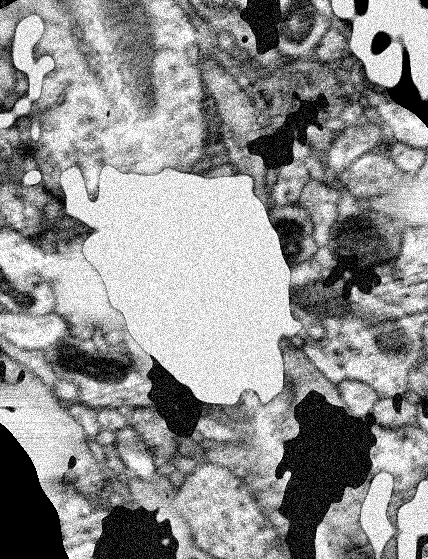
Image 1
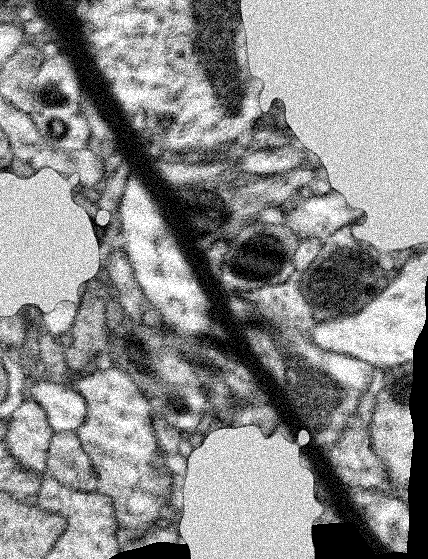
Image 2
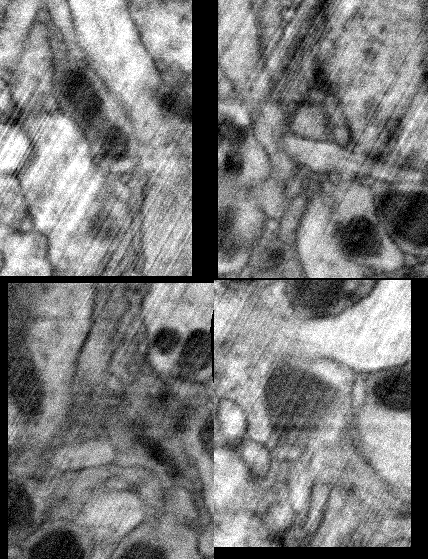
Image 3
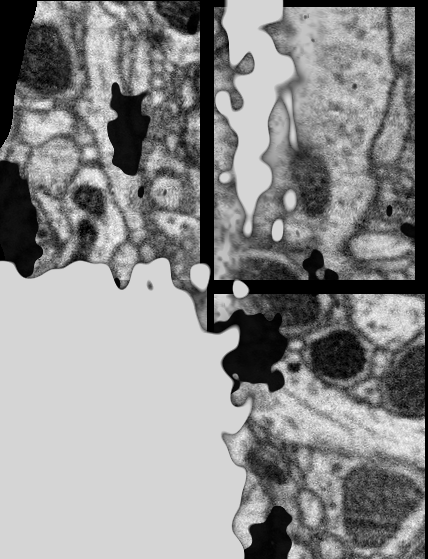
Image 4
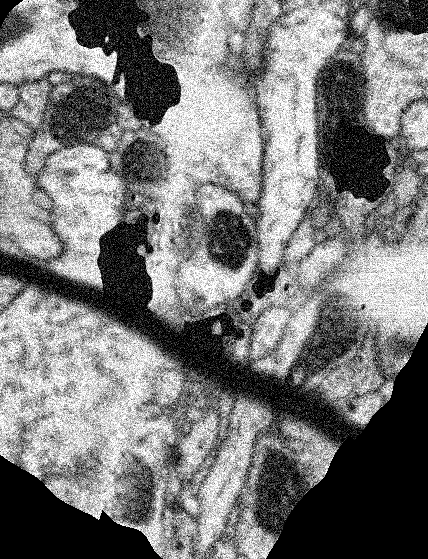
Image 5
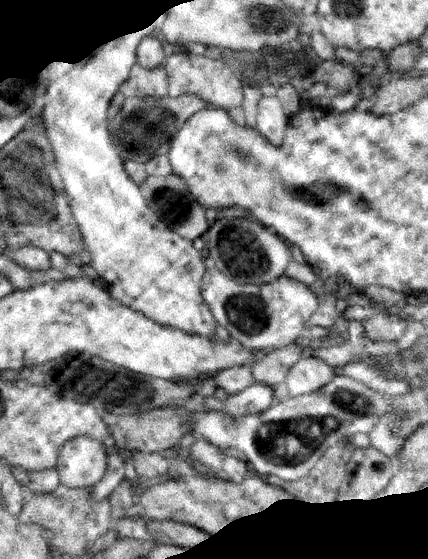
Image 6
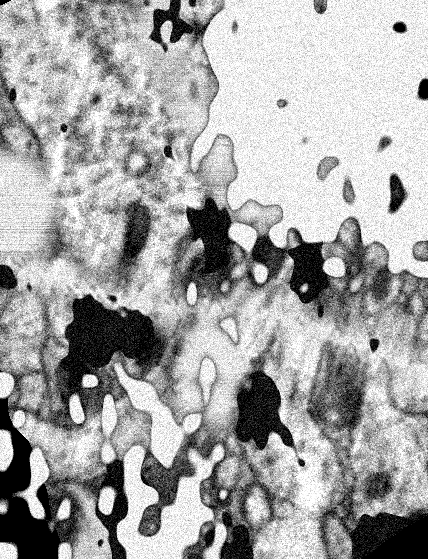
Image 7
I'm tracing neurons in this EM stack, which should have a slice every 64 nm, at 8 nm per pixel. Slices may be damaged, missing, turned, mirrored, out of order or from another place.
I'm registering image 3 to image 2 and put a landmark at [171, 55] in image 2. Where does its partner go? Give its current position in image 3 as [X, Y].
[395, 65]

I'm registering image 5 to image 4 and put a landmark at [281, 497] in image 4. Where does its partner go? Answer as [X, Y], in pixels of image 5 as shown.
[264, 36]

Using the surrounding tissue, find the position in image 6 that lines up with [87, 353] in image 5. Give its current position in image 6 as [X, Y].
[422, 198]

